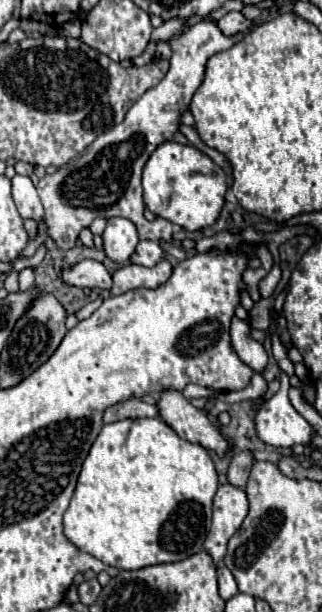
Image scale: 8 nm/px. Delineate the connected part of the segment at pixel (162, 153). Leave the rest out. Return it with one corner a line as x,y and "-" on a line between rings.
176,141
162,143
144,165
142,185
144,185
144,203
146,207
162,219
184,227
186,231
198,231
210,227
222,207
224,195
228,191
228,179
224,171
206,169
206,165
214,165
206,155
202,155
192,145
180,145

